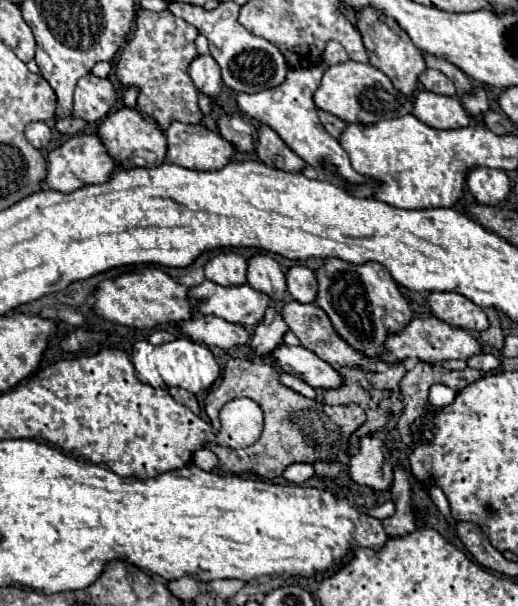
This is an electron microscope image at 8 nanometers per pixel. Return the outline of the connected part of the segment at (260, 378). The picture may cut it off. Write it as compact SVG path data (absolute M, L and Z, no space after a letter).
M230 359L224 367L220 385L214 385L204 399L206 415L210 417L214 435L218 433L218 411L224 403L234 397L250 397L264 411L262 437L246 449L230 449L210 445L218 457L218 465L226 473L256 473L262 479L274 479L284 473L290 463L304 461L314 463L316 459L332 461L348 445L348 437L366 421L366 413L360 405L336 405L330 407L316 399L306 399L292 389L278 383L278 371L268 363L254 363L250 359Z

